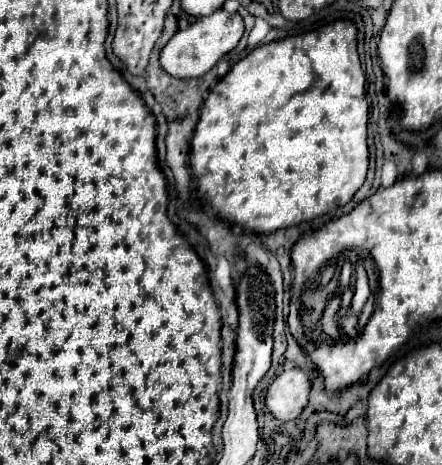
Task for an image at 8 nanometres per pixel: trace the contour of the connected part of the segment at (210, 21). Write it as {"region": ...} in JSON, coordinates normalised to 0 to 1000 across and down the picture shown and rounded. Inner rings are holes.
{"region":[[[502,17],[489,22],[480,34],[448,39],[425,60],[394,73],[394,82],[371,99],[362,116],[362,142],[403,172],[457,168],[507,116],[516,116],[552,73],[552,47],[538,30],[516,30]]]}

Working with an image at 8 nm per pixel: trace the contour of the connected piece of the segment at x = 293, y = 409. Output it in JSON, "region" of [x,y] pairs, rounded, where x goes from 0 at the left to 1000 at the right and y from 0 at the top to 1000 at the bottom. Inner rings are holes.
{"region":[[[652,787],[602,839],[597,865],[611,890],[629,903],[665,903],[697,865],[701,822],[683,796]]]}

